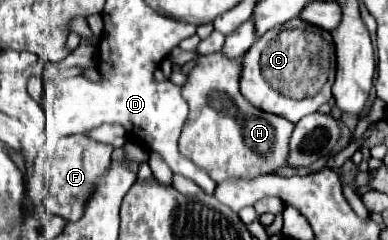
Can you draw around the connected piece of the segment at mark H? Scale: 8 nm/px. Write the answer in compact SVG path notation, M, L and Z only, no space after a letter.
M180 47L170 53L170 61L178 65L184 65L194 57L200 57L198 65L190 71L188 83L182 87L190 115L180 137L180 151L196 165L206 169L216 183L230 177L250 179L282 167L286 163L288 137L294 125L280 115L258 111L258 107L244 99L238 87L242 77L242 59L226 59L222 53L182 53Z

